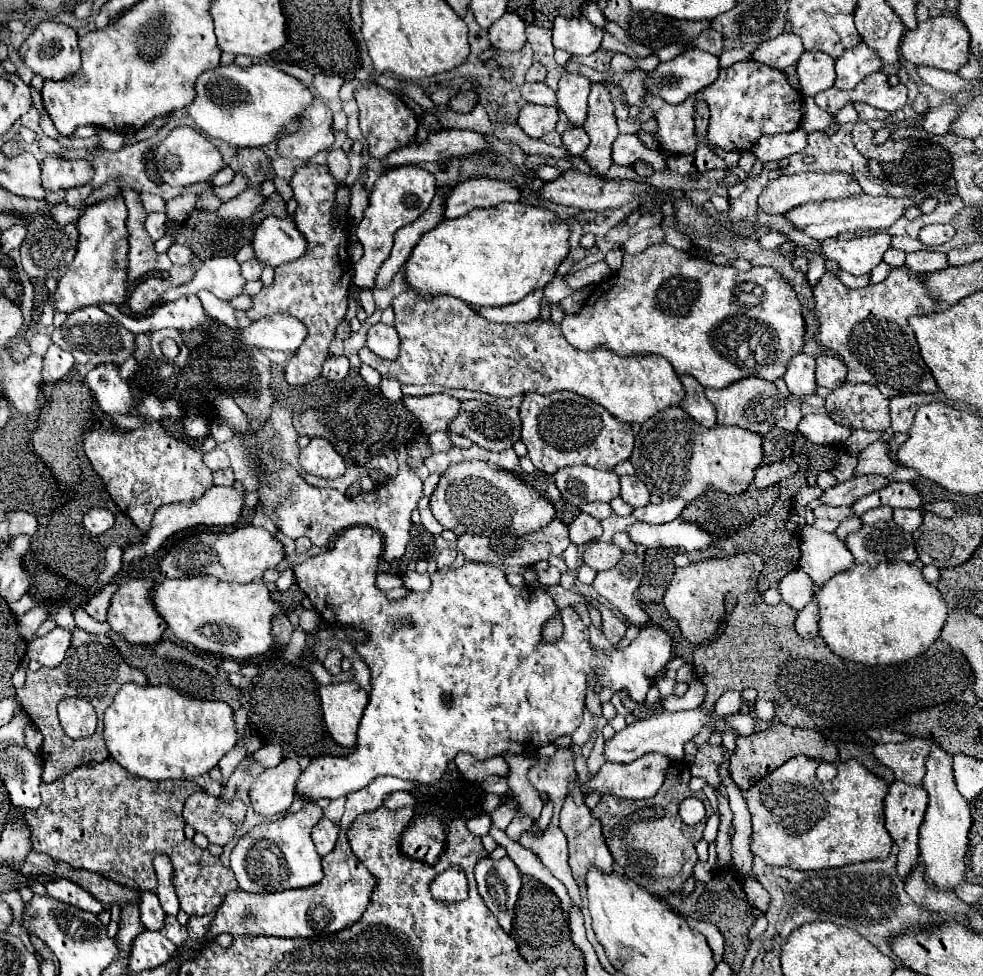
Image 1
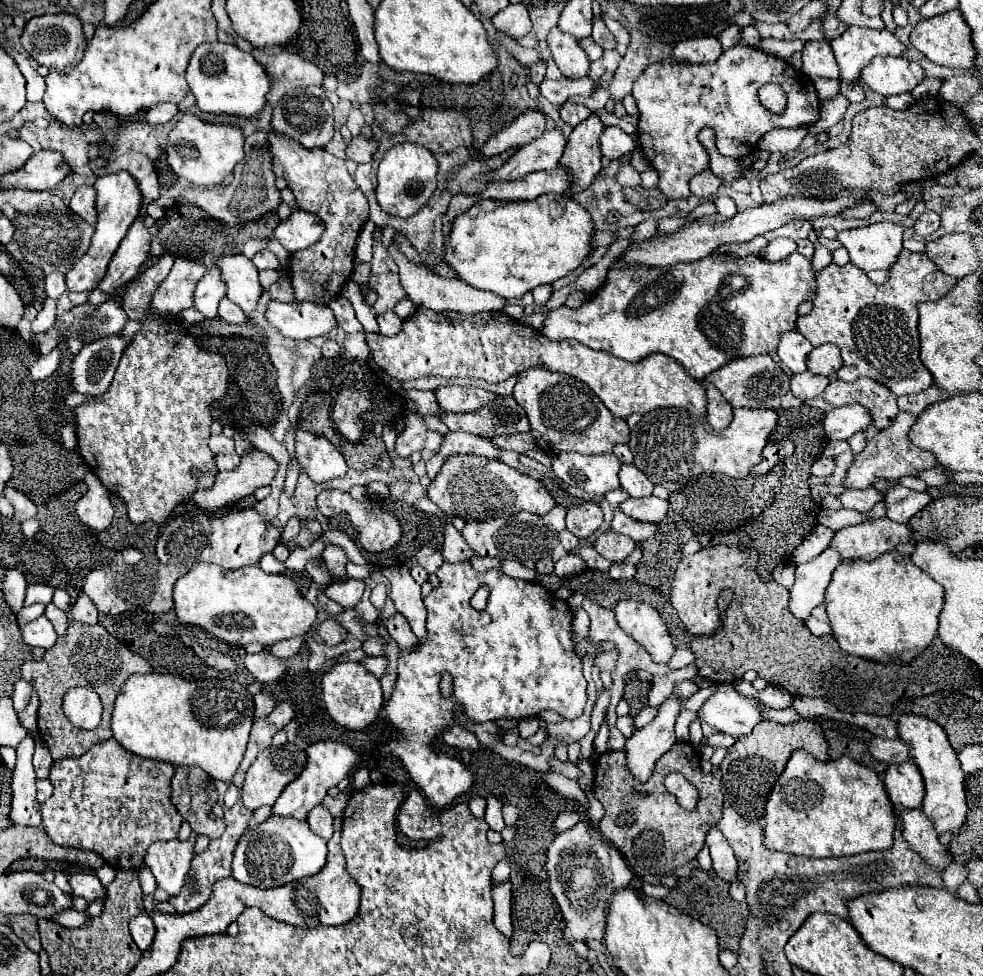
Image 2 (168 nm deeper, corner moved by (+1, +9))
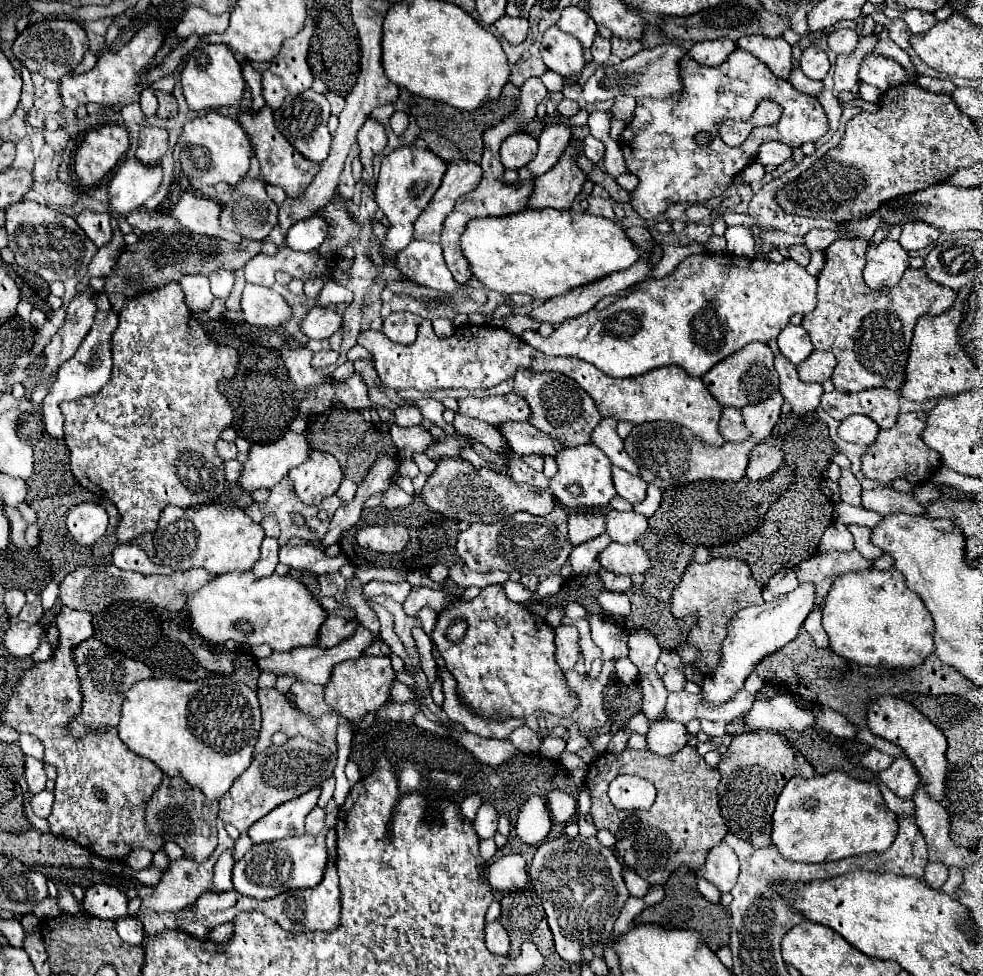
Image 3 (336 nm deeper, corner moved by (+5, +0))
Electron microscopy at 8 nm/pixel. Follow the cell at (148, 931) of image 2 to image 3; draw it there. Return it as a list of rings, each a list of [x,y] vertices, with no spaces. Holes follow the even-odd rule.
[[[122,918],[116,920],[116,932],[118,936],[132,944],[132,946],[142,946],[144,944],[144,932],[142,932],[142,924],[136,918]]]

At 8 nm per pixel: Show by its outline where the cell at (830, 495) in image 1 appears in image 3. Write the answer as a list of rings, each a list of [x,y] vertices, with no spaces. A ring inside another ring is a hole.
[[[910,412],[910,414],[900,414],[894,428],[880,430],[874,444],[868,446],[866,454],[862,456],[862,474],[868,480],[874,480],[884,486],[892,486],[892,482],[898,478],[906,478],[914,486],[922,484],[924,480],[928,482],[930,476],[940,466],[940,456],[922,442],[920,434],[924,430],[924,424],[926,424],[924,412],[914,412],[914,414]]]

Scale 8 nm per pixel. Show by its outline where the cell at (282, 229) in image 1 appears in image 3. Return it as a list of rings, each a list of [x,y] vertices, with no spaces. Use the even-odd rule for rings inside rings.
[[[320,216],[298,220],[286,232],[286,246],[296,252],[314,252],[326,240],[326,232],[328,232],[328,226]]]

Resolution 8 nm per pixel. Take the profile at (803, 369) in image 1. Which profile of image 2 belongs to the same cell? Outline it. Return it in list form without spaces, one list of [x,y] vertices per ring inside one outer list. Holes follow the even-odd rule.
[[[788,331],[780,335],[778,343],[778,355],[782,363],[792,371],[792,373],[802,373],[806,371],[806,359],[808,353],[814,349],[814,345],[800,333],[800,331]]]

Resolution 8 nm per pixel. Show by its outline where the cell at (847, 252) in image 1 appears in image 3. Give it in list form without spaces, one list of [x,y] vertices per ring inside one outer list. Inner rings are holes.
[[[882,240],[880,244],[870,244],[866,250],[864,282],[870,288],[892,288],[902,278],[908,266],[908,252],[894,240]]]

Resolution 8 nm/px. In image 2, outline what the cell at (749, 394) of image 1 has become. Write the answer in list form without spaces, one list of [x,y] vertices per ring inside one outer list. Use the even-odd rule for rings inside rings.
[[[768,353],[732,359],[726,367],[720,367],[718,371],[710,373],[706,377],[730,403],[732,407],[762,407],[762,409],[778,409],[780,399],[790,391],[790,377],[782,371],[778,363]]]

